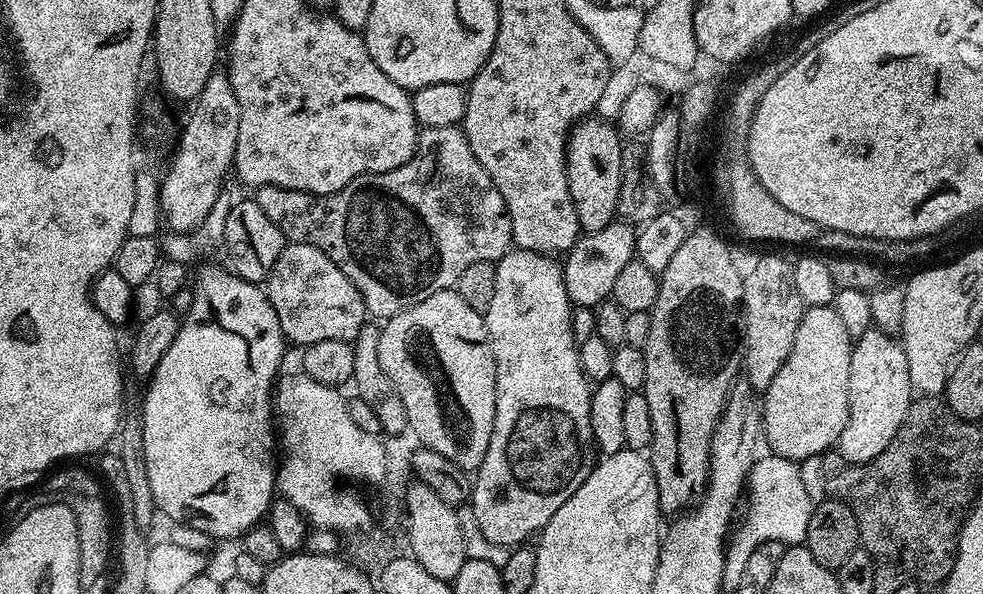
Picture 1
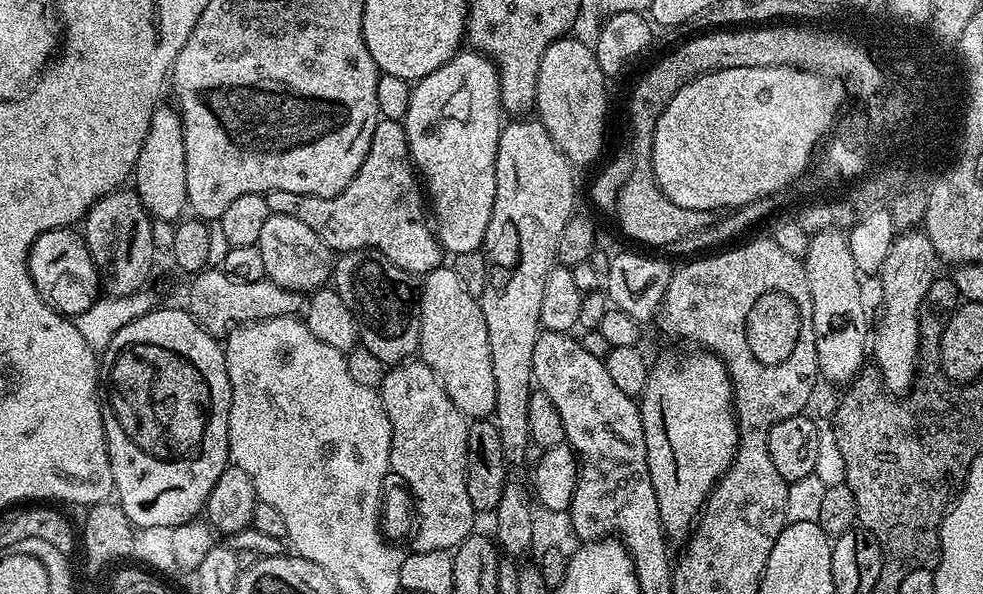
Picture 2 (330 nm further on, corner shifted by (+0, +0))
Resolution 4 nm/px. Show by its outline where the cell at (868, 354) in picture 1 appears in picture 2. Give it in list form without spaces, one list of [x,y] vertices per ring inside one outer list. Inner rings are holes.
[[[923,230],[903,231],[895,237],[886,254],[884,267],[878,273],[880,292],[884,295],[884,309],[880,312],[880,325],[875,325],[874,335],[870,340],[870,356],[876,359],[875,371],[880,373],[881,381],[887,391],[904,394],[911,389],[917,379],[916,360],[920,356],[920,303],[926,298],[926,290],[938,279],[936,267],[941,267],[940,254],[934,250],[928,233]]]

